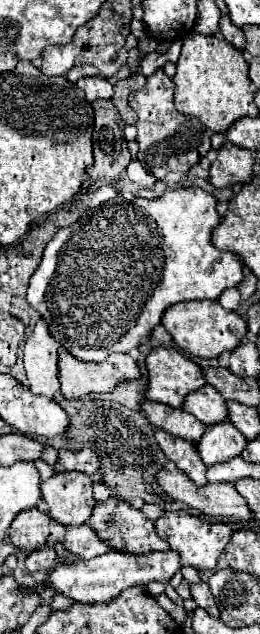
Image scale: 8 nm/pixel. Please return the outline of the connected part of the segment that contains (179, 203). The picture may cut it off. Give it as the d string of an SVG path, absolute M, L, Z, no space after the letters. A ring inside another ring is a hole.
M121 182L119 184L116 186L119 196L109 200L107 206L93 206L75 224L53 236L43 250L41 264L31 276L27 290L27 302L47 320L51 334L75 358L87 362L103 362L111 352L129 352L137 348L159 324L161 314L169 306L185 300L217 300L225 288L237 286L243 278L241 256L221 252L211 244L211 232L221 222L215 210L215 196L191 186L165 190L163 196L145 200L125 194ZM116 198L127 202L115 202ZM95 258L101 262L101 270L95 270Z

